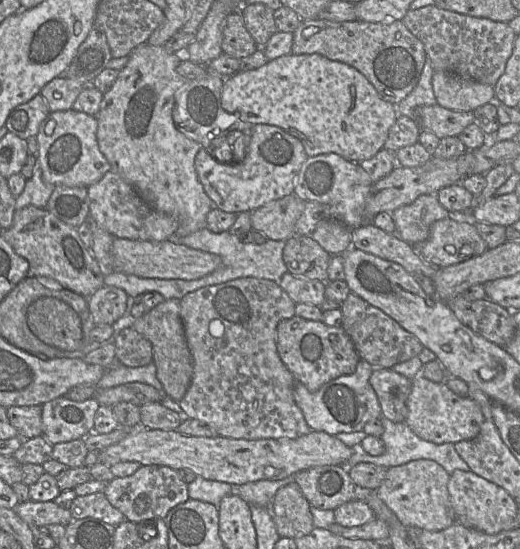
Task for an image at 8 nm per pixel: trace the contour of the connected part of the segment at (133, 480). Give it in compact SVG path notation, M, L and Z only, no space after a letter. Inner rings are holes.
M142 465L135 473L126 477L115 477L103 490L111 505L123 513L126 520L140 522L146 519L164 519L168 512L175 506L189 499L188 484L178 474L178 471L168 466Z

